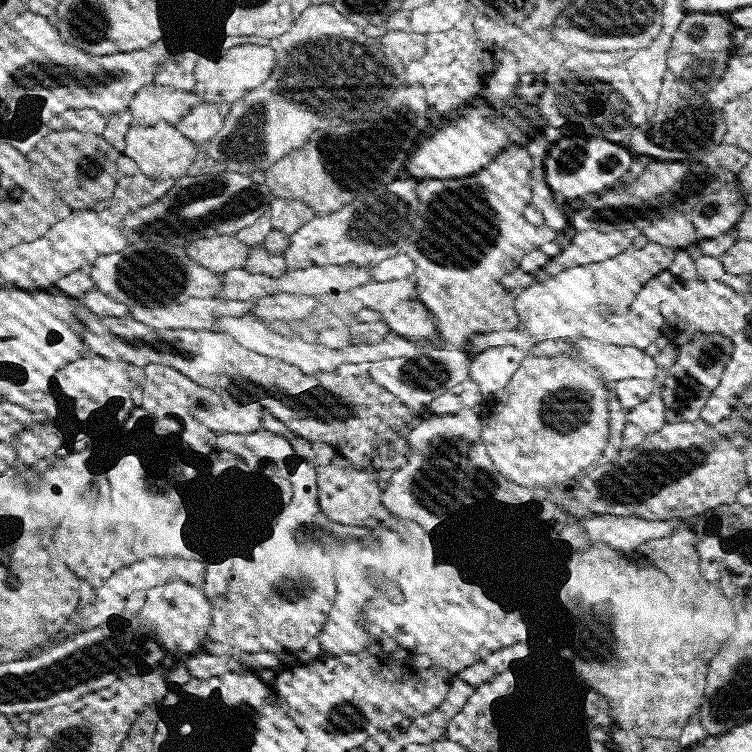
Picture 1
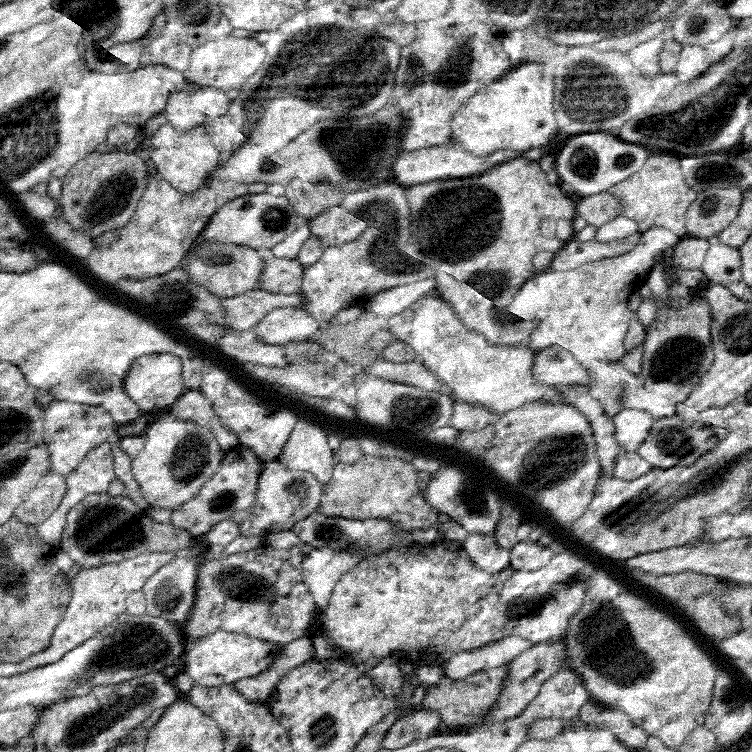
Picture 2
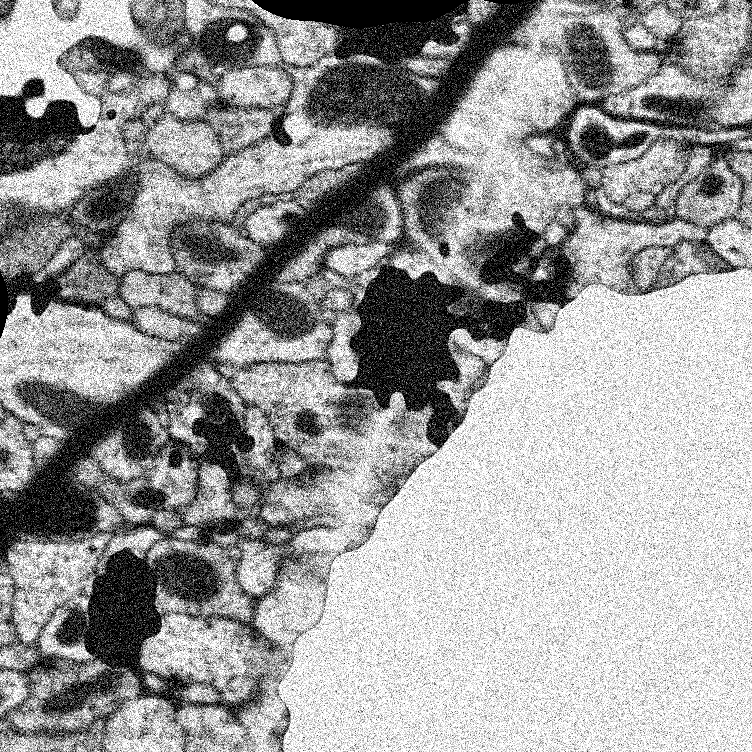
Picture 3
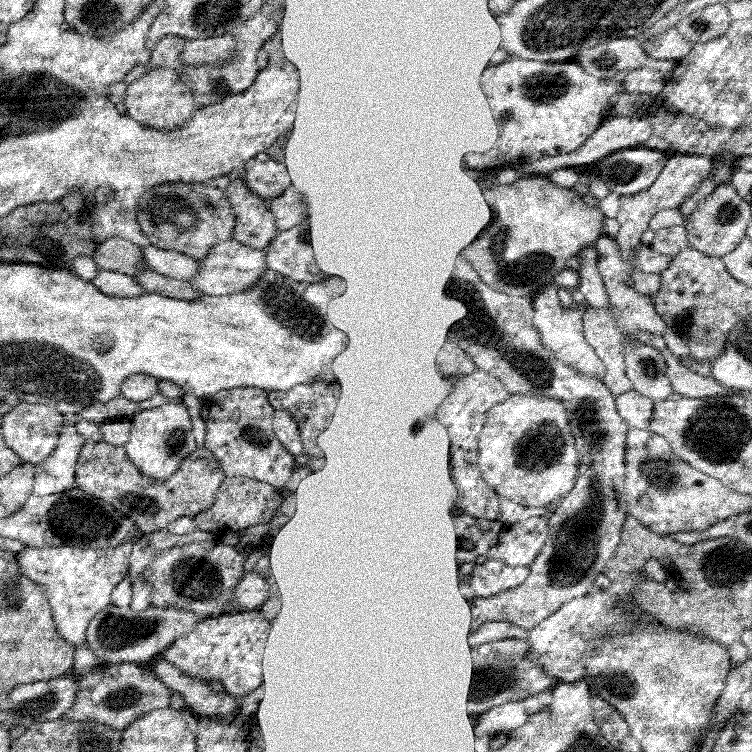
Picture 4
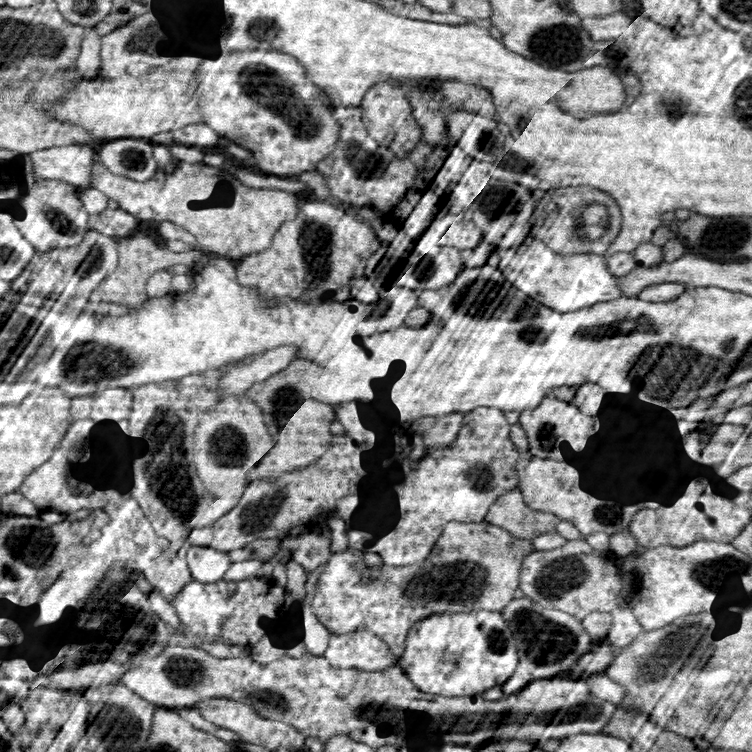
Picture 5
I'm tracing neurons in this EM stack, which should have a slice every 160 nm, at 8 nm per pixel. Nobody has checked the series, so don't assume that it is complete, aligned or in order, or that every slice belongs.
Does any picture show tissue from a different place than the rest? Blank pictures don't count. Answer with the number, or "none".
none

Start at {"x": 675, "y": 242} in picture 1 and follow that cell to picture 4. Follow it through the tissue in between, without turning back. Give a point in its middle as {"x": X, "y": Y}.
{"x": 682, "y": 176}

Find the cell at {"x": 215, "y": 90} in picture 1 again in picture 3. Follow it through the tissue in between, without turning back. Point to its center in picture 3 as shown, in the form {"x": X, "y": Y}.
{"x": 258, "y": 86}

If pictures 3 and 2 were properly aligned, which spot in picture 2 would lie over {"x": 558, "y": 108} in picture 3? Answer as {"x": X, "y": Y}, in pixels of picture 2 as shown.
{"x": 556, "y": 136}

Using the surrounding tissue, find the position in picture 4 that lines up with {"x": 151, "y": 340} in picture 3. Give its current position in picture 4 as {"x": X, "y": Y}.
{"x": 131, "y": 309}

